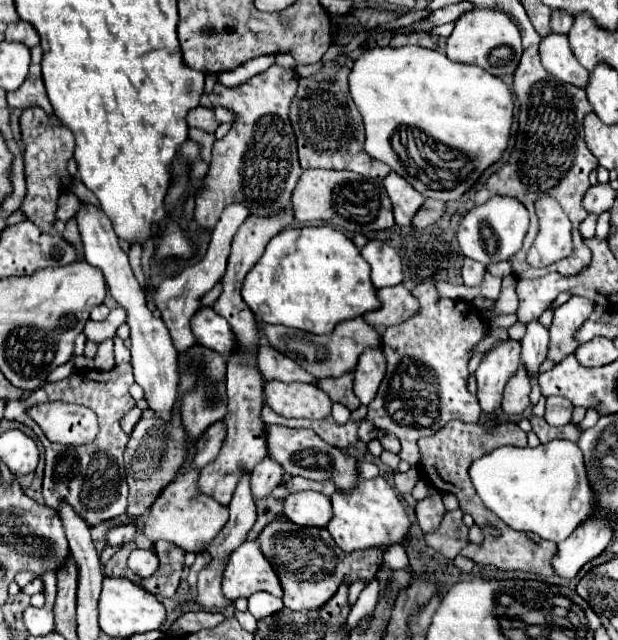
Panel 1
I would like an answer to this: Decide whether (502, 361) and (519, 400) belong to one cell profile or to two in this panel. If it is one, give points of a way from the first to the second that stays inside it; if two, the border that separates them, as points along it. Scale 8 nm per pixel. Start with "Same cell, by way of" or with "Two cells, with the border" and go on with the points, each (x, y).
Two cells, with the border (500, 411), (504, 388), (506, 387), (507, 381), (509, 381), (509, 379), (511, 379), (511, 377), (515, 375), (521, 363)

